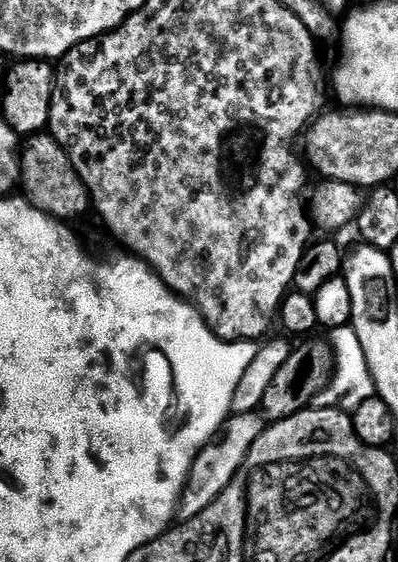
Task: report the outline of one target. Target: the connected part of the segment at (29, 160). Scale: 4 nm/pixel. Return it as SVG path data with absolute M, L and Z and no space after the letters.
M44 132L28 137L23 150L24 166L21 179L25 197L41 212L50 214L52 218L60 220L72 220L71 218L83 218L92 209L93 203L87 186L81 180L77 168L73 168L73 160L57 144L57 140L50 133Z

